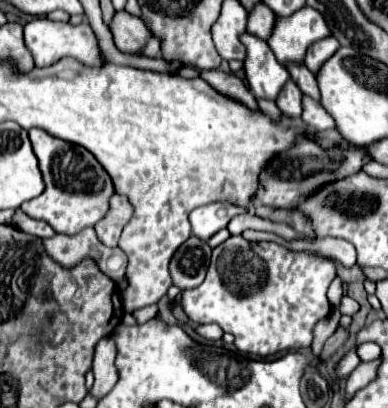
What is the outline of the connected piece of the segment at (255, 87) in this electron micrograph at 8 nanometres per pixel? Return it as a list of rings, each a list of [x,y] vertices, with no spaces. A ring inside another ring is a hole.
[[[249,32],[239,36],[239,40],[243,40],[243,46],[247,50],[243,68],[245,68],[245,76],[253,96],[275,100],[283,84],[291,78],[287,68],[283,68],[283,64],[275,60],[265,40],[259,40],[257,36],[251,36]]]

